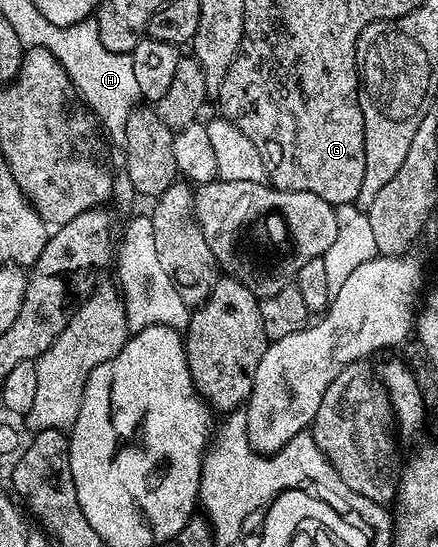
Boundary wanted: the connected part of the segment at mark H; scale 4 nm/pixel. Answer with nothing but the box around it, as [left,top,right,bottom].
[40,17,142,147]

